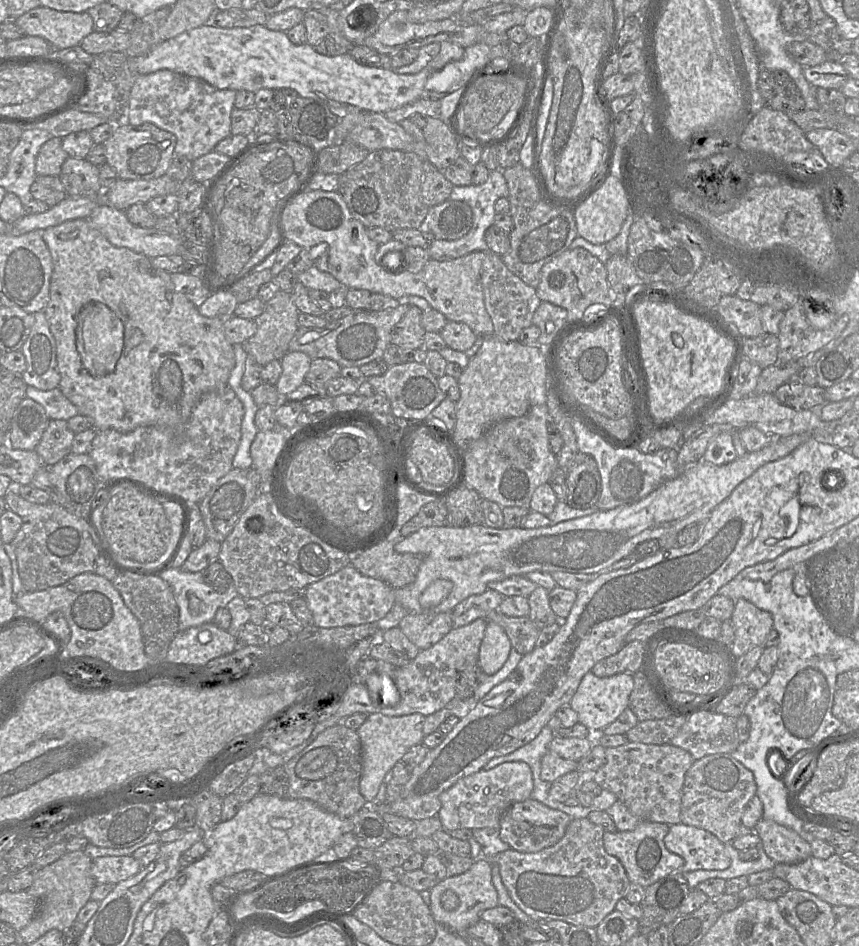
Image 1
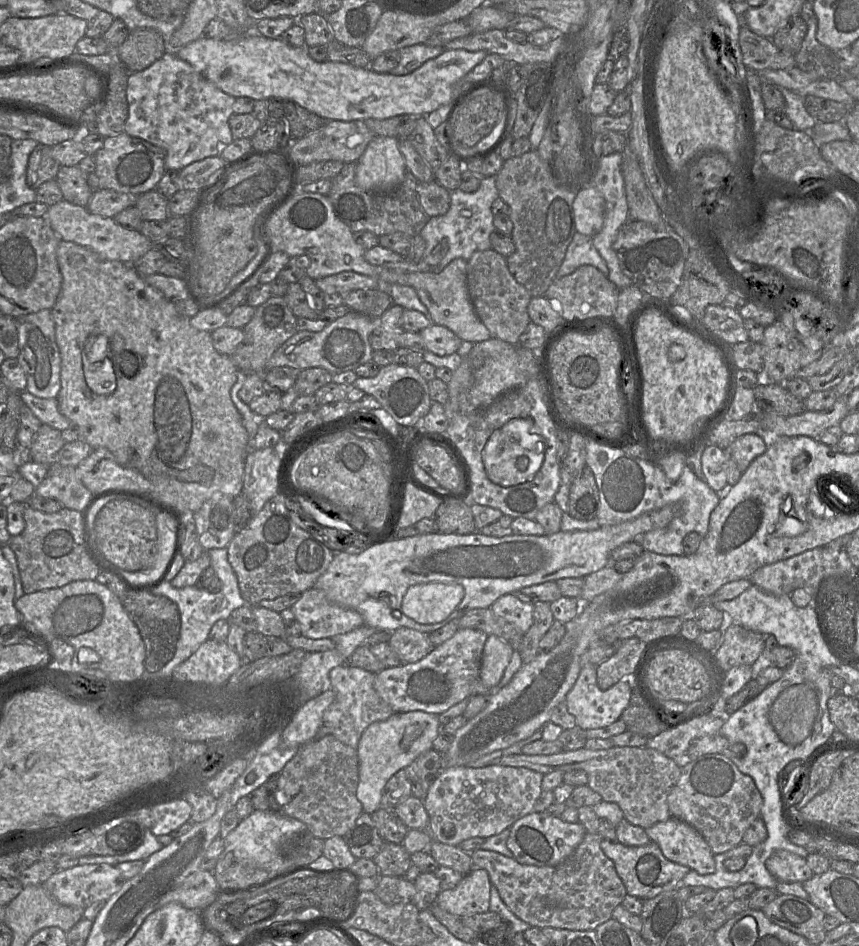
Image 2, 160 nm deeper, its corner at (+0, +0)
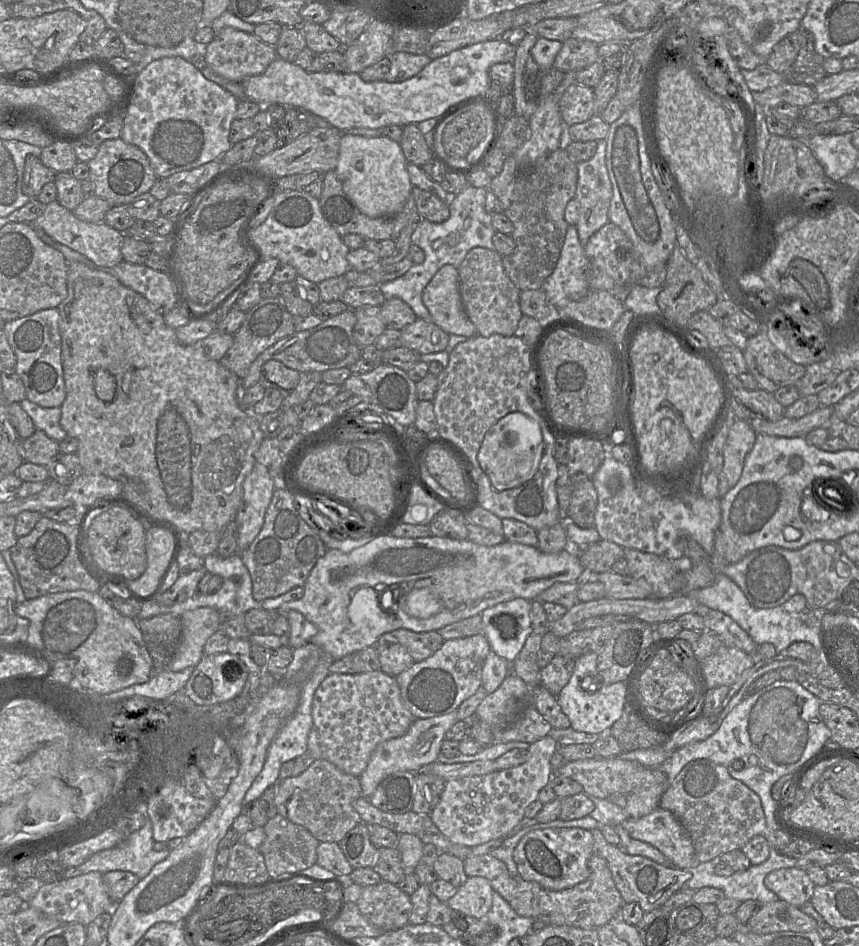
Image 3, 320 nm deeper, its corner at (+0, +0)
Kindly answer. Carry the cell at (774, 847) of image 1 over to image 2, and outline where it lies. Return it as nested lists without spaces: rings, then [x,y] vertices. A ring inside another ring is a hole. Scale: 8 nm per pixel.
[[[776,850],[766,860],[766,867],[777,881],[803,883],[814,874],[806,859],[787,850]]]

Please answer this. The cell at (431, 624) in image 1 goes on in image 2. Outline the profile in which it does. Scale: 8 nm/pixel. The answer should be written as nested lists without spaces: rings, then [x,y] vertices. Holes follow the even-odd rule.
[[[406,627],[392,631],[388,643],[402,664],[419,661],[434,648],[429,633]]]

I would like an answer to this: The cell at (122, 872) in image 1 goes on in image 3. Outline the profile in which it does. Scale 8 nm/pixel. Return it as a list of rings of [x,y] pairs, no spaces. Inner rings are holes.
[[[89,872],[68,879],[60,879],[53,883],[44,883],[32,899],[24,903],[61,924],[80,923],[84,926],[103,913],[112,916],[115,904],[117,904],[109,897],[102,874],[99,872]]]

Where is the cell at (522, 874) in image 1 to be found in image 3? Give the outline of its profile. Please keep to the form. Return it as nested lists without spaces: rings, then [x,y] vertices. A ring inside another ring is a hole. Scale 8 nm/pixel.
[[[490,854],[470,855],[464,860],[466,875],[486,878],[492,889],[499,893],[519,916],[543,920],[549,925],[598,929],[619,914],[624,902],[603,857],[593,854],[588,867],[589,876],[585,881],[571,888],[553,891],[541,887],[536,882],[526,881],[519,874],[516,877],[511,876],[506,865]]]

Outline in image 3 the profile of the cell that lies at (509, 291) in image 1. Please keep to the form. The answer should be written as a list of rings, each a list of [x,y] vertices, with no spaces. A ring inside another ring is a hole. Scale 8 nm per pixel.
[[[476,247],[471,249],[460,266],[459,291],[464,310],[474,324],[477,335],[489,337],[499,334],[513,336],[523,316],[520,309],[520,290],[507,276],[502,256],[496,251]]]

